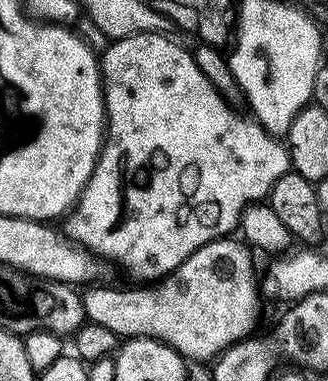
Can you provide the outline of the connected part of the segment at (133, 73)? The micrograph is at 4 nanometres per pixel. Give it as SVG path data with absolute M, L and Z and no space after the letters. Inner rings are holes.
M137 32L128 38L107 43L106 53L101 53L100 67L102 70L102 97L106 103L106 138L102 141L102 150L94 164L88 182L82 187L76 203L71 207L65 217L64 235L66 239L74 241L88 252L103 261L111 260L119 264L130 276L135 276L138 282L158 282L169 272L174 272L189 258L200 246L219 238L231 235L230 231L238 228L238 220L242 211L250 204L265 201L270 195L272 186L276 186L276 178L285 172L291 171L290 154L287 145L277 136L270 135L257 120L249 115L241 116L235 105L224 97L204 78L200 66L196 66L193 55L178 45L177 39L161 36L158 32Z

